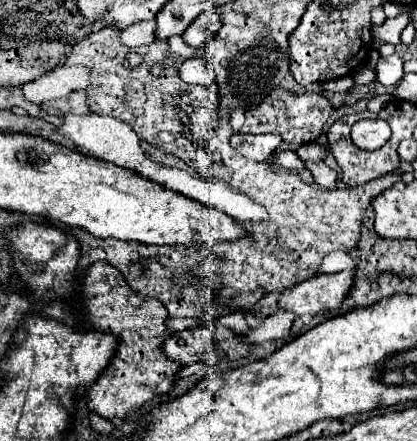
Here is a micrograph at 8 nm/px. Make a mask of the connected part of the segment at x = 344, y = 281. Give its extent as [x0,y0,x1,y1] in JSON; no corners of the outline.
[279,271,355,317]

